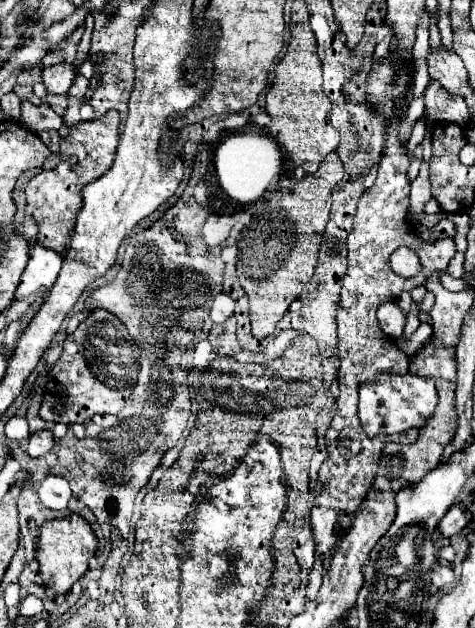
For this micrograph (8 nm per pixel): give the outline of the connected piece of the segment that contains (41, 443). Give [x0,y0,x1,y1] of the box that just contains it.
[28,429,54,457]

